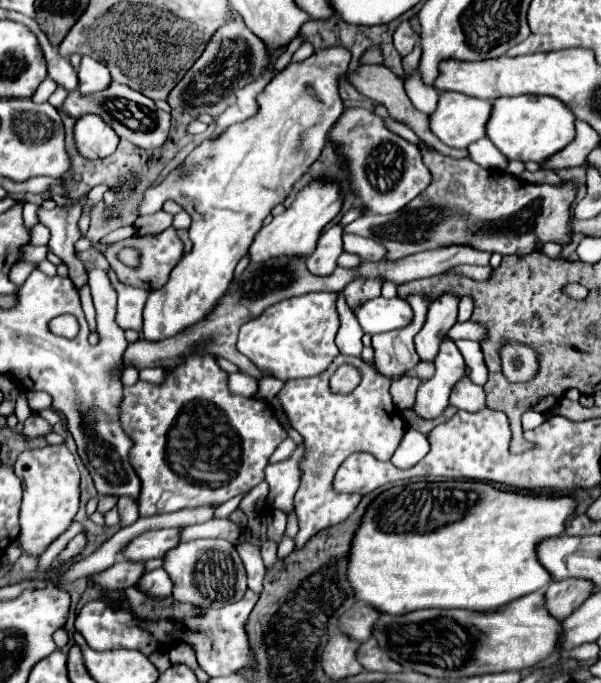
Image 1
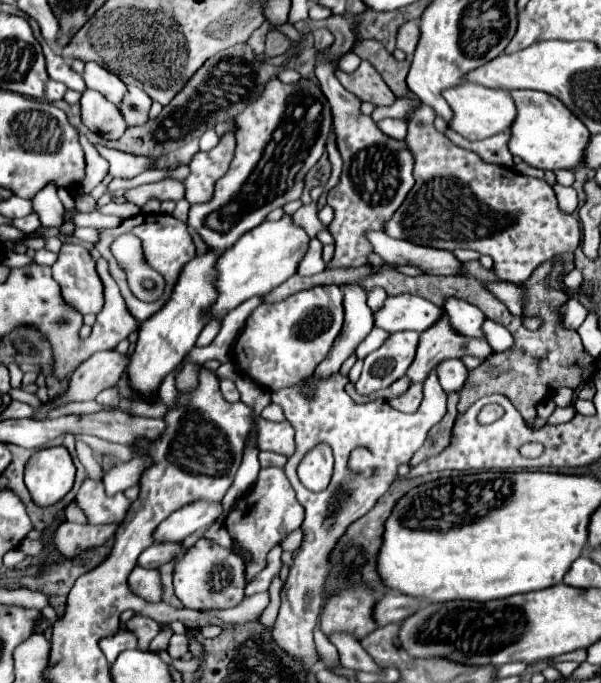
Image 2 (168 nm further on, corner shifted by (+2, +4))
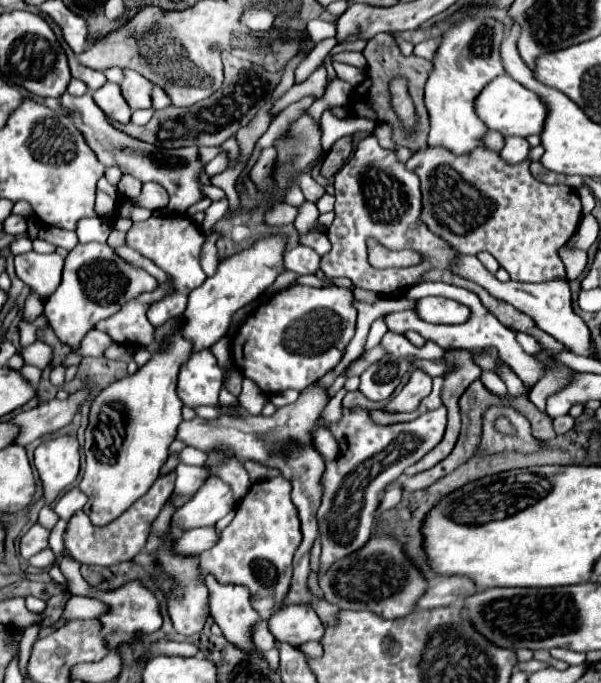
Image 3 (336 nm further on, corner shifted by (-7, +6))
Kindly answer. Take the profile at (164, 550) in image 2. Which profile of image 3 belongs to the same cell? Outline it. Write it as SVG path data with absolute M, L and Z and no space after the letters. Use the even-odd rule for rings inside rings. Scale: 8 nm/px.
M205 526L205 528L193 528L193 530L183 532L177 538L175 546L177 546L179 554L195 556L195 554L201 554L203 550L215 546L217 540L219 540L219 532L215 530L215 526Z

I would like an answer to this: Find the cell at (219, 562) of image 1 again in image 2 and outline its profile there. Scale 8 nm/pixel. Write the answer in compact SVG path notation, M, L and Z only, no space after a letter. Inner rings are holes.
M200 538L174 566L174 588L178 600L186 608L210 610L210 608L232 608L244 598L246 588L246 562L230 548L218 546L214 540Z

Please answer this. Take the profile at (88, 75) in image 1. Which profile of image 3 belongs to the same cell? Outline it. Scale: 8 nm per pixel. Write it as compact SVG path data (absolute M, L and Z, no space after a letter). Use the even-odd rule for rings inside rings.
M125 70L125 80L121 82L121 92L133 110L151 108L151 90L153 90L153 84L147 78L143 78L137 72Z

